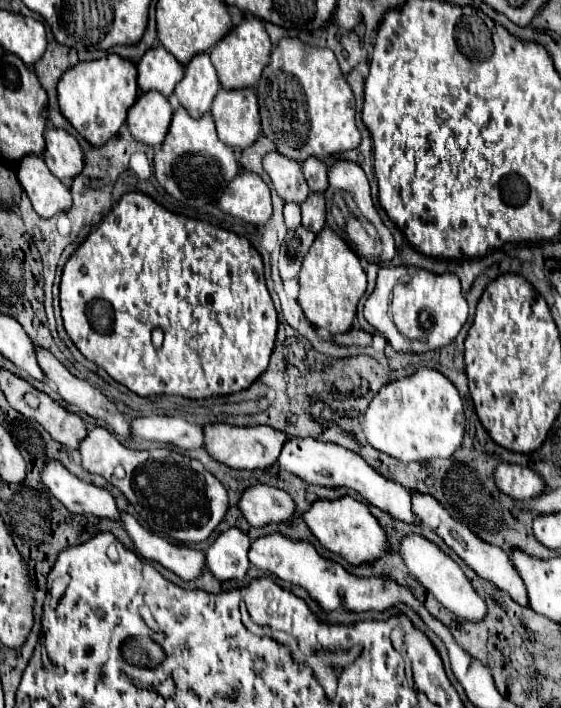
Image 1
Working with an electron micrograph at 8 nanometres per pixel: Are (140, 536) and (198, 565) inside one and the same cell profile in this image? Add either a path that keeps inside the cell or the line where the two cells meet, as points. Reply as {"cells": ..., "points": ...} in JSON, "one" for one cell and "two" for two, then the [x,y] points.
{"cells":"one","points":[[173,562]]}

